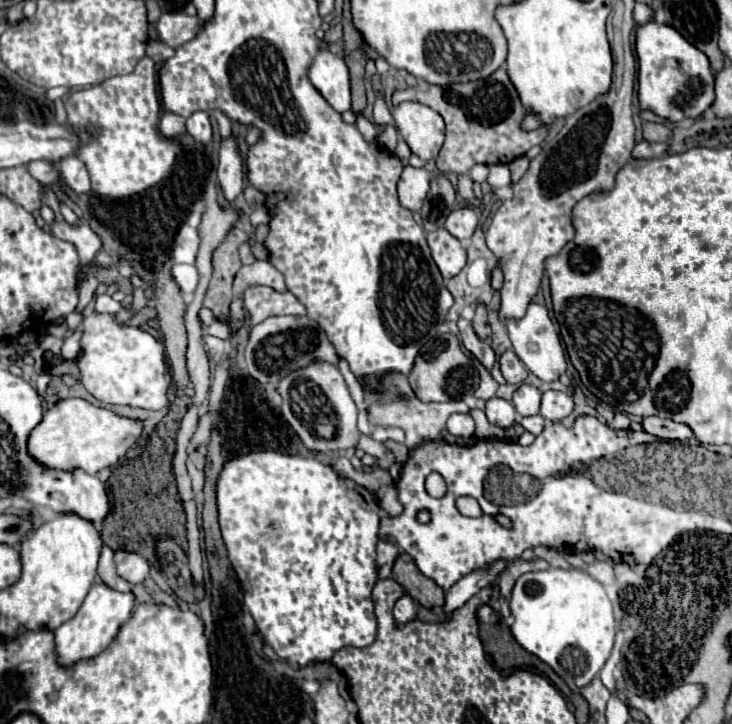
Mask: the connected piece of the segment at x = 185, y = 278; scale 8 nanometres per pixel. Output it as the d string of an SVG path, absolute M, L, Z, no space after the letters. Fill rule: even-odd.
M174 264L172 266L172 276L178 282L178 286L180 286L182 294L184 294L184 300L192 302L192 294L196 292L196 282L198 282L198 270L196 270L196 266Z

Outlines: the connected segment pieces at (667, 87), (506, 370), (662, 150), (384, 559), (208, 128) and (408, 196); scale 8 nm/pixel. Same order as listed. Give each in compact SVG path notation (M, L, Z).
M646 22L636 32L636 54L638 54L638 100L642 110L652 110L654 114L680 122L684 118L698 118L714 102L714 74L704 52L688 44L674 28L656 26L656 22Z
M506 350L500 356L500 370L502 370L502 376L506 378L508 384L516 384L518 386L528 378L528 370L522 364L522 360L514 354L514 350Z
M642 140L640 144L634 146L632 158L636 158L636 160L640 160L640 158L658 158L658 156L666 154L666 148L668 148L668 144L652 144L652 142Z
M386 538L378 540L378 558L376 558L378 578L390 578L392 566L398 556L400 556L400 548L396 546L396 542L388 542Z
M198 110L194 112L188 120L186 120L186 130L188 134L202 142L202 144L208 144L212 140L212 124L210 124L210 114L204 112L204 110Z
M406 166L400 182L398 182L398 196L400 196L400 204L404 208L408 208L410 212L420 212L424 198L430 190L430 172L426 168L412 168Z

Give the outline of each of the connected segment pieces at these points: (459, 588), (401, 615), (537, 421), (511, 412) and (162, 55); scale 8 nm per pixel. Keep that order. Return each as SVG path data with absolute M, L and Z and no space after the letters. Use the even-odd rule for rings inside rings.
M496 560L492 562L492 566L484 568L484 570L474 570L472 574L464 576L462 580L458 580L448 592L446 592L446 604L444 604L444 612L454 612L458 608L462 608L474 594L478 594L484 586L490 586L496 582L496 578L500 576L500 570L504 570L504 566L508 566L508 562L512 560Z
M404 596L396 602L394 606L394 618L396 618L396 624L398 626L406 626L408 622L414 622L416 620L416 608L414 608L414 602L410 596Z
M540 414L528 416L528 418L520 418L518 422L524 426L524 430L528 430L528 432L534 434L534 436L538 436L538 434L544 430L544 426L546 426L546 420L544 420Z
M490 398L488 402L486 402L486 416L488 416L488 420L492 422L492 424L496 424L496 426L500 426L500 428L512 428L514 424L516 424L516 420L518 420L518 416L516 416L516 408L512 406L512 402L506 402L506 400L502 400L502 398Z
M160 40L148 42L146 56L150 56L154 62L158 62L158 60L168 60L168 58L172 58L172 54L174 54L174 48L164 46L164 42L160 42Z

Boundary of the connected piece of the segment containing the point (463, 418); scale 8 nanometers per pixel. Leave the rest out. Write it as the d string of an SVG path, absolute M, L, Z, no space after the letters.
M452 414L448 418L448 428L454 436L470 438L474 436L474 418L470 414Z

